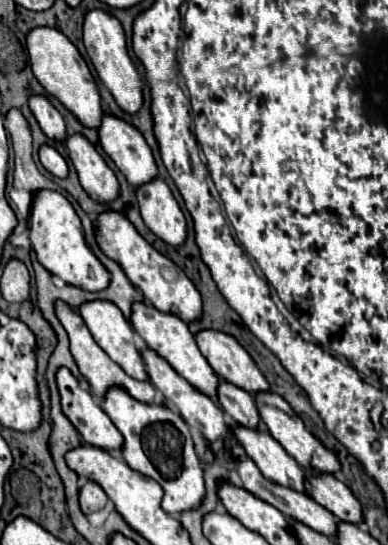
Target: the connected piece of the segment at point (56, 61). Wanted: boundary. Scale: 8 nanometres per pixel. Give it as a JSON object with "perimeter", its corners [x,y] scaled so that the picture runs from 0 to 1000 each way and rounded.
{"perimeter":[[[95,50],[70,68],[70,90],[80,108],[80,127],[95,141],[95,149],[116,160],[116,167],[137,178],[147,178],[219,233],[255,237],[265,222],[265,196],[260,178],[250,167],[250,152],[229,134],[224,116],[204,101],[198,86],[152,57],[131,50]]]}

